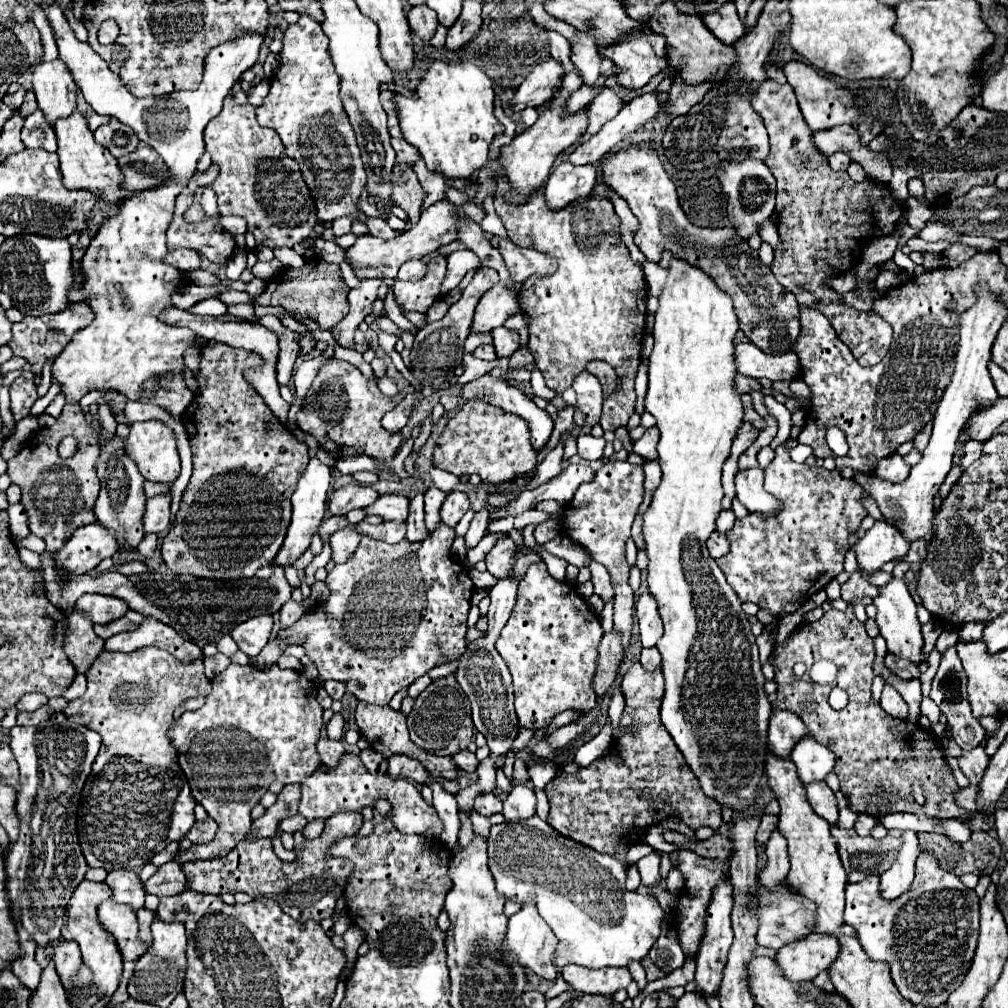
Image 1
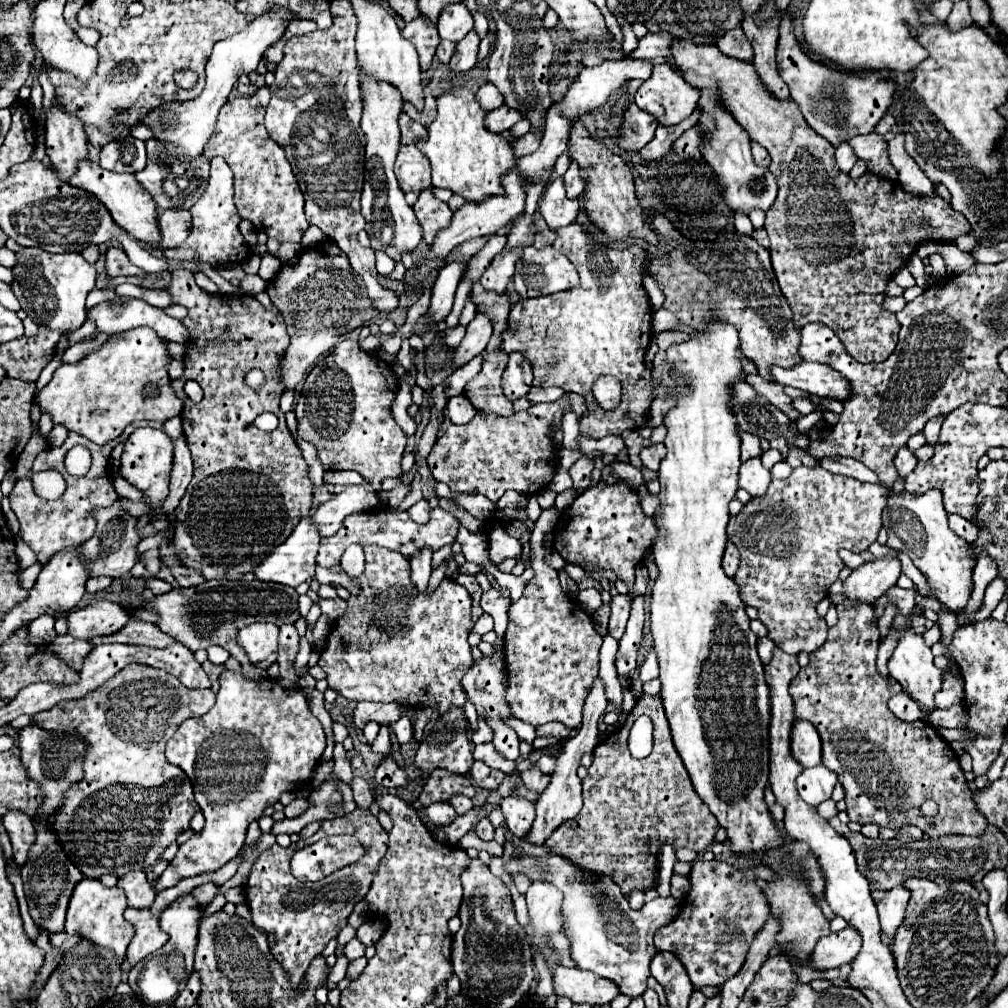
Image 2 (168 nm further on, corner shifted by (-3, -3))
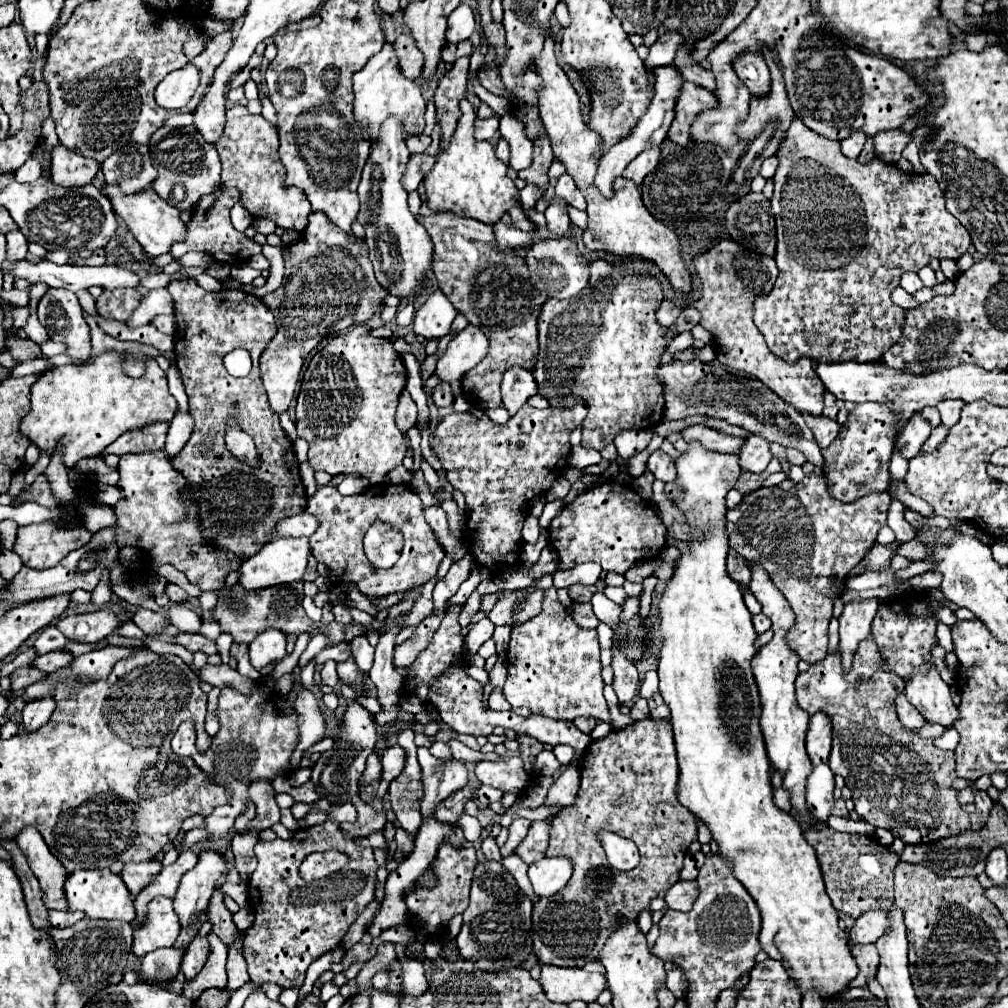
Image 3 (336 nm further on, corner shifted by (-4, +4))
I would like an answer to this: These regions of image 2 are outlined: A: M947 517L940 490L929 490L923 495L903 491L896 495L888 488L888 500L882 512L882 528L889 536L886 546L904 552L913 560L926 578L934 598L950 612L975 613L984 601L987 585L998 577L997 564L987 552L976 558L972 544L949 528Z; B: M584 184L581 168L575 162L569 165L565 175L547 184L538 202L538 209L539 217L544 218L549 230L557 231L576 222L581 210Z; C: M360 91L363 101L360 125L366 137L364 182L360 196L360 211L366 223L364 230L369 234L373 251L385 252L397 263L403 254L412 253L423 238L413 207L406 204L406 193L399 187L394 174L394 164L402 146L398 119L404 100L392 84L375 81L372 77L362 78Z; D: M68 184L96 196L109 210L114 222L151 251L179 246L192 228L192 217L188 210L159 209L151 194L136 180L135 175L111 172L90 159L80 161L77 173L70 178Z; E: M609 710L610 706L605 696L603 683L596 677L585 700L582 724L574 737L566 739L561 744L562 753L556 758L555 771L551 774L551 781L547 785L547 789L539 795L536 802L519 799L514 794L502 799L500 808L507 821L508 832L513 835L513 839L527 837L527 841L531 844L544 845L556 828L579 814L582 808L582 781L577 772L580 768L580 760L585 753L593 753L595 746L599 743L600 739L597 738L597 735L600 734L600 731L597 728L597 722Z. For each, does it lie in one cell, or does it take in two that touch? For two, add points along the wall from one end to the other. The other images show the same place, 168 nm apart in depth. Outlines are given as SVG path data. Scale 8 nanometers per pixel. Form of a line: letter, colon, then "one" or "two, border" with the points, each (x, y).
A: two, border (977, 558), (972, 569), (973, 588), (971, 597), (964, 610)
B: two, border (562, 177), (565, 194), (569, 198), (580, 198)
C: one
D: two, border (161, 210), (157, 221), (161, 237), (161, 247)
E: two, border (534, 802), (535, 817), (526, 836)

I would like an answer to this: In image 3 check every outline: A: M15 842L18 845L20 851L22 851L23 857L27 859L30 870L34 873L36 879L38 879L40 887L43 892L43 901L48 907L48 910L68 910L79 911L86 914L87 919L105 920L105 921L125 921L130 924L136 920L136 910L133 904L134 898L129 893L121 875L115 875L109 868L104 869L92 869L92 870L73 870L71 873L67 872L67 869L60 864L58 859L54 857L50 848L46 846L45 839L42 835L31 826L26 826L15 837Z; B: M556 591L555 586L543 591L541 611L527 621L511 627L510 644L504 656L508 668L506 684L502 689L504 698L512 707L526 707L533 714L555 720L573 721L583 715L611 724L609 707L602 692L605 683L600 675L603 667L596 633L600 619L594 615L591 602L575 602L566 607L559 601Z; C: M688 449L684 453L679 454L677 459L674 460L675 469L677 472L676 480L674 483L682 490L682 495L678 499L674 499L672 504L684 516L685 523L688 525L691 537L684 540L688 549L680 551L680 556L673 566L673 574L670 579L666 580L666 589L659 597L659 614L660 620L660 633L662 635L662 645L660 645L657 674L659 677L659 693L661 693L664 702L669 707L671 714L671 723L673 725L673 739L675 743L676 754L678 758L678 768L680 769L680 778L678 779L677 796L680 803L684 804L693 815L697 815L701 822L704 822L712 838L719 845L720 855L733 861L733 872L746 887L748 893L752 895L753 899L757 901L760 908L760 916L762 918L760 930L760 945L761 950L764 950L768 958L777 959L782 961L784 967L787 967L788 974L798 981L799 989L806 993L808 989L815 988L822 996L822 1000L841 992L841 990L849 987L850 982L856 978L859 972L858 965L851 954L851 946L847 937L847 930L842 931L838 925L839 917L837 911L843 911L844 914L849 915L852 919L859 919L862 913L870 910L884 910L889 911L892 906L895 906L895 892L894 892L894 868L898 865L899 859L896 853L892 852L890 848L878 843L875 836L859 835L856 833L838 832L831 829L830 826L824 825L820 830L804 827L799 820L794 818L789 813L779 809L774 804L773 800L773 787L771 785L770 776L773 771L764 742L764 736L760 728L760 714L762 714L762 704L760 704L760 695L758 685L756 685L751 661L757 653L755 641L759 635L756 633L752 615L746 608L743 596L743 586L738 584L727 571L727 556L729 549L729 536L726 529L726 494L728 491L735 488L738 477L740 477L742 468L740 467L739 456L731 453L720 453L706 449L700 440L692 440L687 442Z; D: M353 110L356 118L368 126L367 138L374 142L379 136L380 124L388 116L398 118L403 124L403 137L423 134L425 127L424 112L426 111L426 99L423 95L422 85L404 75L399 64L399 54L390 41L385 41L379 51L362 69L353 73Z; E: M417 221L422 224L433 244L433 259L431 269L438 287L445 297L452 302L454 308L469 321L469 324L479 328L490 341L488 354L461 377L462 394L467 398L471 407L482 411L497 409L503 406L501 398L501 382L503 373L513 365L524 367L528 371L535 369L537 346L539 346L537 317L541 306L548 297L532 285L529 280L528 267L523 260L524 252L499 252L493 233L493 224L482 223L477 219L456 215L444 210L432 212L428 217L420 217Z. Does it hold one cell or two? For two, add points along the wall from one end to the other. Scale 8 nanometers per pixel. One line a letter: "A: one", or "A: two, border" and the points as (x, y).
A: two, border (68, 873), (63, 885), (64, 899), (68, 909)
B: two, border (567, 607), (567, 612), (579, 626), (595, 629)
C: two, border (805, 829), (806, 840), (813, 849), (819, 864), (825, 893), (837, 910)
D: one
E: one

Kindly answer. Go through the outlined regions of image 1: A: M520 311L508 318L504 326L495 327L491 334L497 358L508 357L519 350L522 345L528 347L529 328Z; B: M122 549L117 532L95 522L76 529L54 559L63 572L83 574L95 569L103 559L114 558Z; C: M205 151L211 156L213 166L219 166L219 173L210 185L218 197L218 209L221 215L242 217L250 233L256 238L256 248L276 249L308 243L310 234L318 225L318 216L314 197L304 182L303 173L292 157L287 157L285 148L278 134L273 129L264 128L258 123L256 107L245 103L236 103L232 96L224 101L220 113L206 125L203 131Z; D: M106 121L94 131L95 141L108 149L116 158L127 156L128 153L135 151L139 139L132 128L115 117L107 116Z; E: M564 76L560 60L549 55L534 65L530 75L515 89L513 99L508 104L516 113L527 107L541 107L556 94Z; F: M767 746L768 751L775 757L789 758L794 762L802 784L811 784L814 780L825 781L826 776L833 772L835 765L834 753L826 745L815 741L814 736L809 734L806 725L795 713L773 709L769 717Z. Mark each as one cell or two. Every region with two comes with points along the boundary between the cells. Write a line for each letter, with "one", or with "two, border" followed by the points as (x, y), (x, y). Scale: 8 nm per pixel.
A: two, border (504, 326), (506, 325), (514, 329), (518, 333), (522, 344)
B: one
C: one
D: one
E: one
F: two, border (808, 734), (791, 749), (789, 757)

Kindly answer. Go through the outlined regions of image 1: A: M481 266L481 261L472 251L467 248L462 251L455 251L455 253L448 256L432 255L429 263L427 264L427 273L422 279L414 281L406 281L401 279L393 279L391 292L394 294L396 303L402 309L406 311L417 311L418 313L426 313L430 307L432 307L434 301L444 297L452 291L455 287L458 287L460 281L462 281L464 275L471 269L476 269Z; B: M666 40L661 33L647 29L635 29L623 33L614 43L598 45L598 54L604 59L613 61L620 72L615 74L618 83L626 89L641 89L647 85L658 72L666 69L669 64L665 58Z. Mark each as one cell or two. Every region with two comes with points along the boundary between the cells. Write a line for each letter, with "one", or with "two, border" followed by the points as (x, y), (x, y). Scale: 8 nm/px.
A: two, border (446, 256), (446, 270), (440, 286), (440, 294), (442, 296)
B: one

